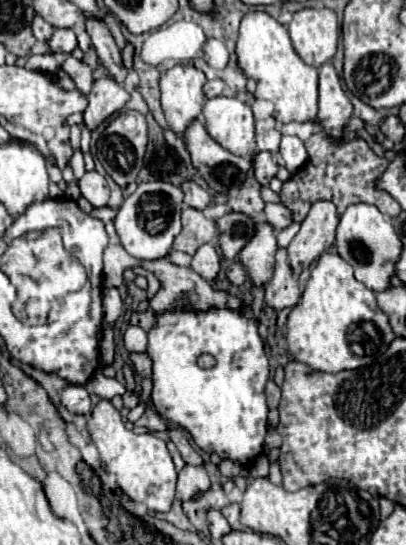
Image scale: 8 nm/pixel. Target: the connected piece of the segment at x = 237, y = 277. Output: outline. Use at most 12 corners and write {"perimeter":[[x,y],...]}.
{"perimeter":[[232,262],[226,270],[226,278],[234,286],[246,282],[240,262]]}

